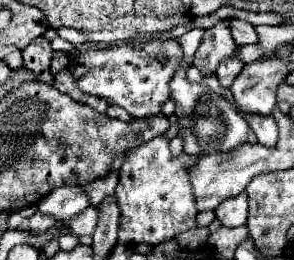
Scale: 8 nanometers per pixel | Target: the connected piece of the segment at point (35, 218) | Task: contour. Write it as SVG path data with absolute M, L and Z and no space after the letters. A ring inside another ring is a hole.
M35 213L35 215L31 215L31 217L27 219L27 229L29 229L31 233L45 233L45 231L49 231L53 225L55 225L53 219L49 219L49 215L41 215L41 213Z

